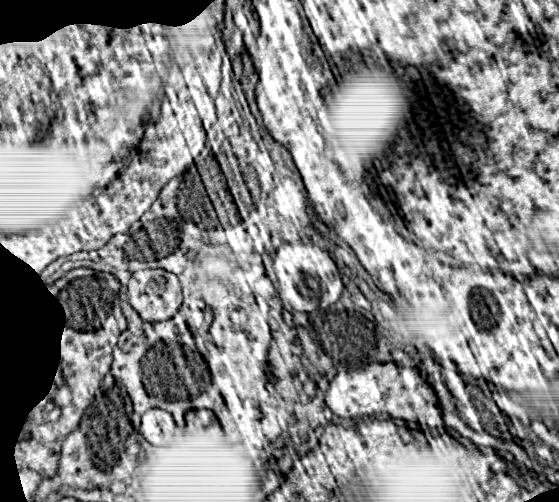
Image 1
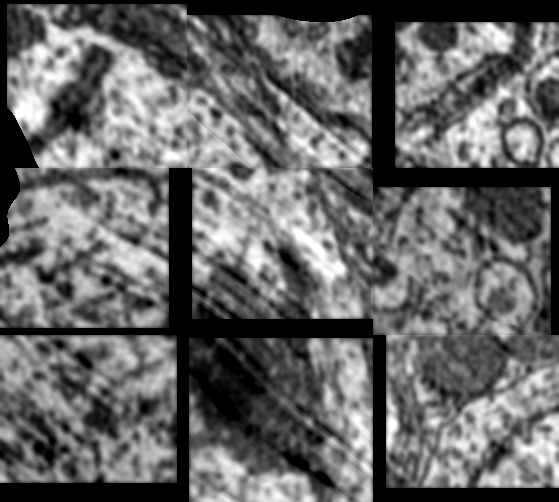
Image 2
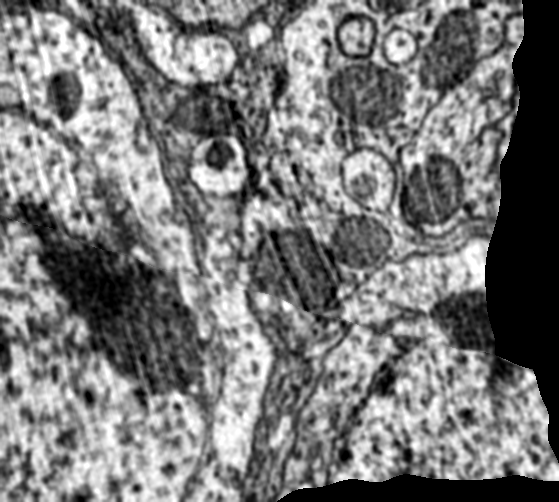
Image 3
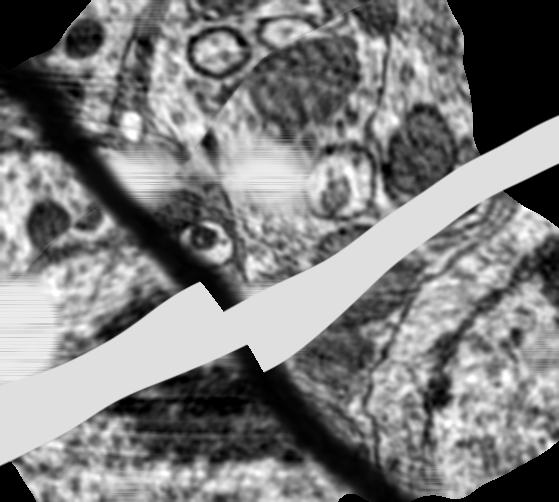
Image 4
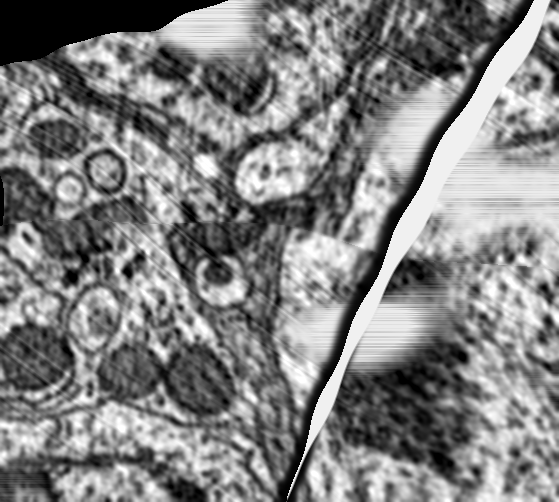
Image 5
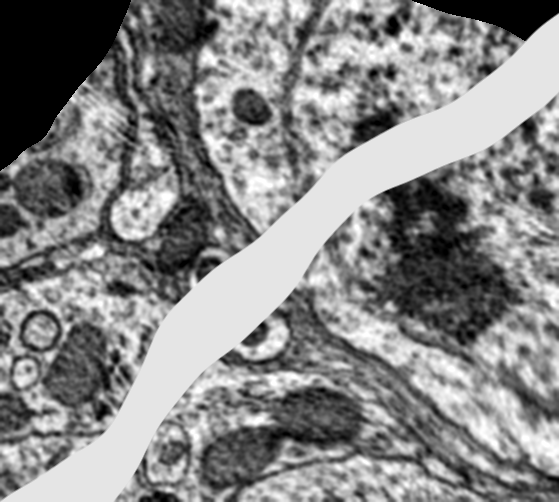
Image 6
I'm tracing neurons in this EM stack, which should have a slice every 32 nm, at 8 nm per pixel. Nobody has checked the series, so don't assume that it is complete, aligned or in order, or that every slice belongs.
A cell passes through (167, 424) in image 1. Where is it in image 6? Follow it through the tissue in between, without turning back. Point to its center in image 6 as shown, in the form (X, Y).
(24, 372)

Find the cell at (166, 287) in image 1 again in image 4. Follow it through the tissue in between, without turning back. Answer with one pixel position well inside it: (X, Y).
(336, 184)

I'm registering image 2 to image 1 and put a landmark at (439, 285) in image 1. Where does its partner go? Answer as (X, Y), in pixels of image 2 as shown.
(275, 193)

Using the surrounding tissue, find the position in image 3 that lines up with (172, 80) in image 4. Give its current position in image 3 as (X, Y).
(315, 30)

